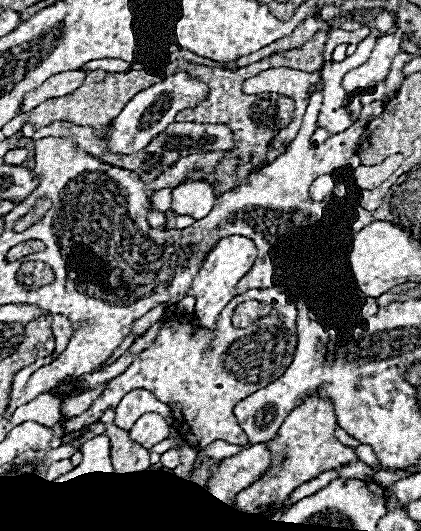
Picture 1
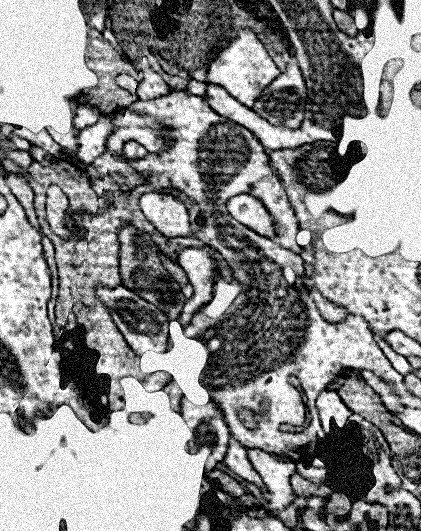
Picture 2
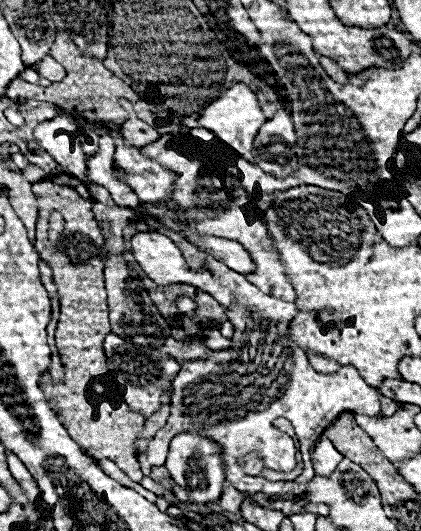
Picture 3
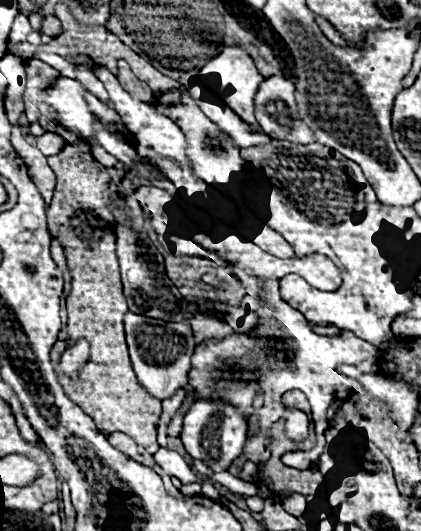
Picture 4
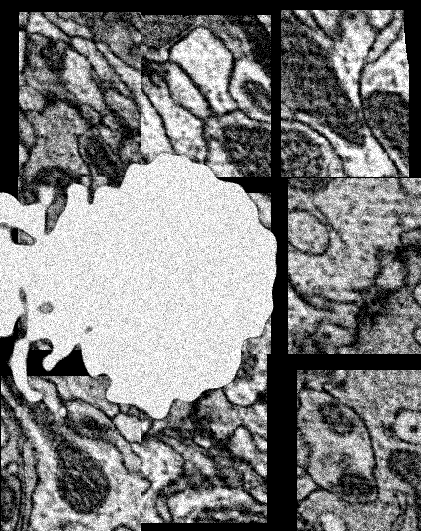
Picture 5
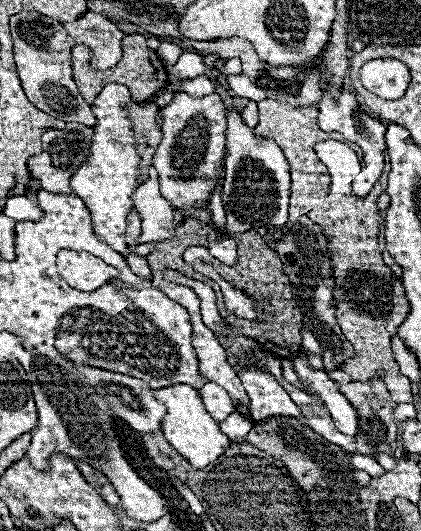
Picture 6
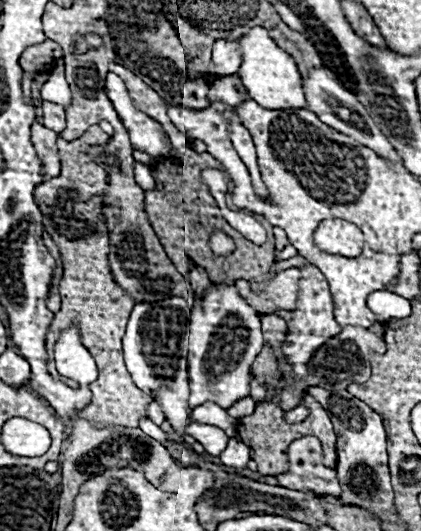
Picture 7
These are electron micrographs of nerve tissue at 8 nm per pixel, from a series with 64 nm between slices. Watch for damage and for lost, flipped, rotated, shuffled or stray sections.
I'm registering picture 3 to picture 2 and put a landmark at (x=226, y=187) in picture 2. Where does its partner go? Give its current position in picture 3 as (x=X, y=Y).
(x=215, y=233)

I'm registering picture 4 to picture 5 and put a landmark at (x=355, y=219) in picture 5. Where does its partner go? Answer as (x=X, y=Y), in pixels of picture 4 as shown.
(x=370, y=254)

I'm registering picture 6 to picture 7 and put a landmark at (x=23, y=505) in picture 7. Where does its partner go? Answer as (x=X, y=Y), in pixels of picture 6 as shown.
(x=380, y=12)

